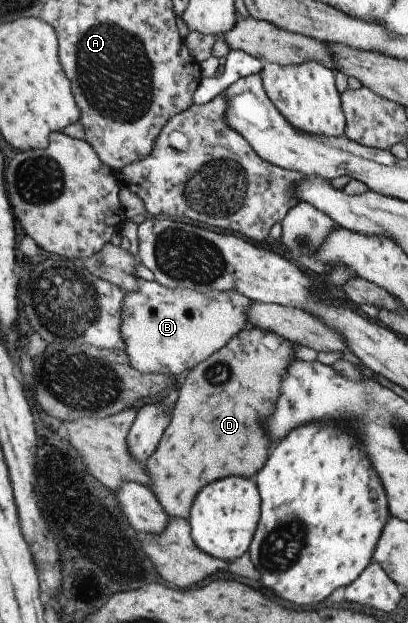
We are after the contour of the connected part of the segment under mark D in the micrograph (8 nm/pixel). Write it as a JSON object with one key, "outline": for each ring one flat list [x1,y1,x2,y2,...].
{"outline":[[259,327,241,330,227,345,198,363,187,375,185,383,178,388,178,400,171,414,171,421,155,453,145,461,145,471,151,477,151,491,161,503,164,513,171,518,188,519,195,497,205,485,229,475,253,478,267,461,267,447,273,447,273,439,267,441,259,429,259,417,271,413,271,405,279,397,279,381,291,365,291,343,277,337,271,331]]}

